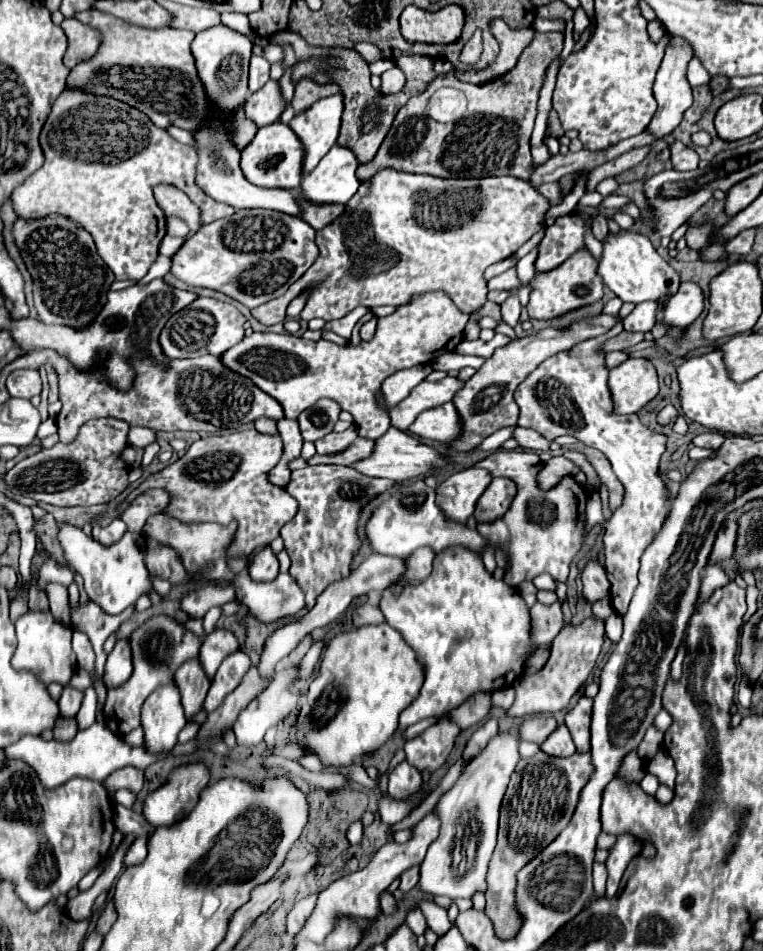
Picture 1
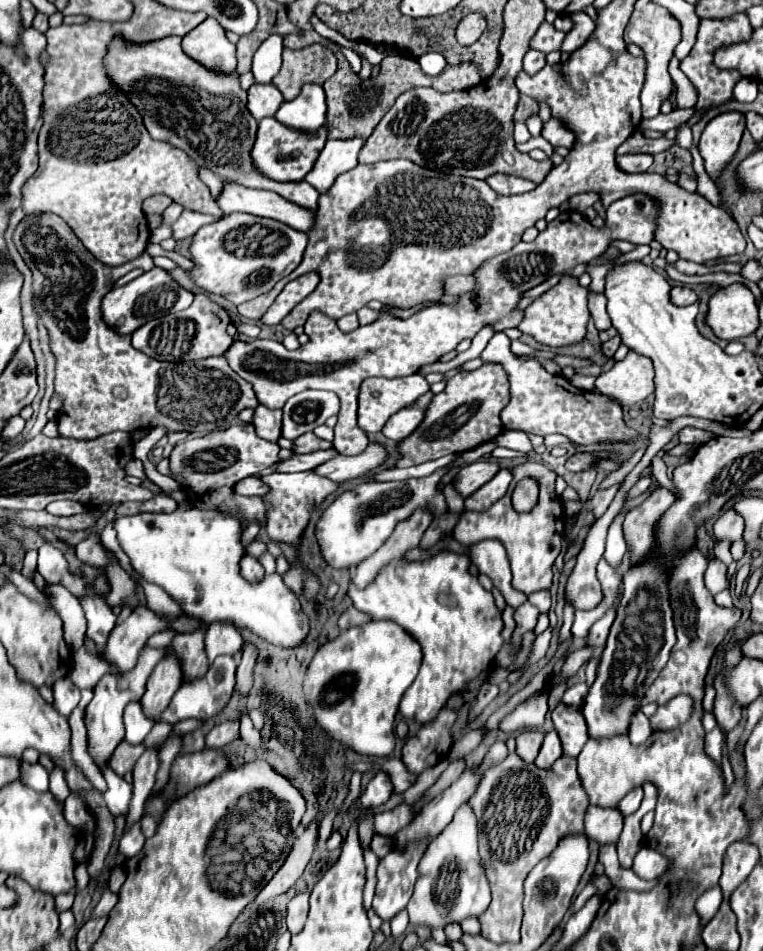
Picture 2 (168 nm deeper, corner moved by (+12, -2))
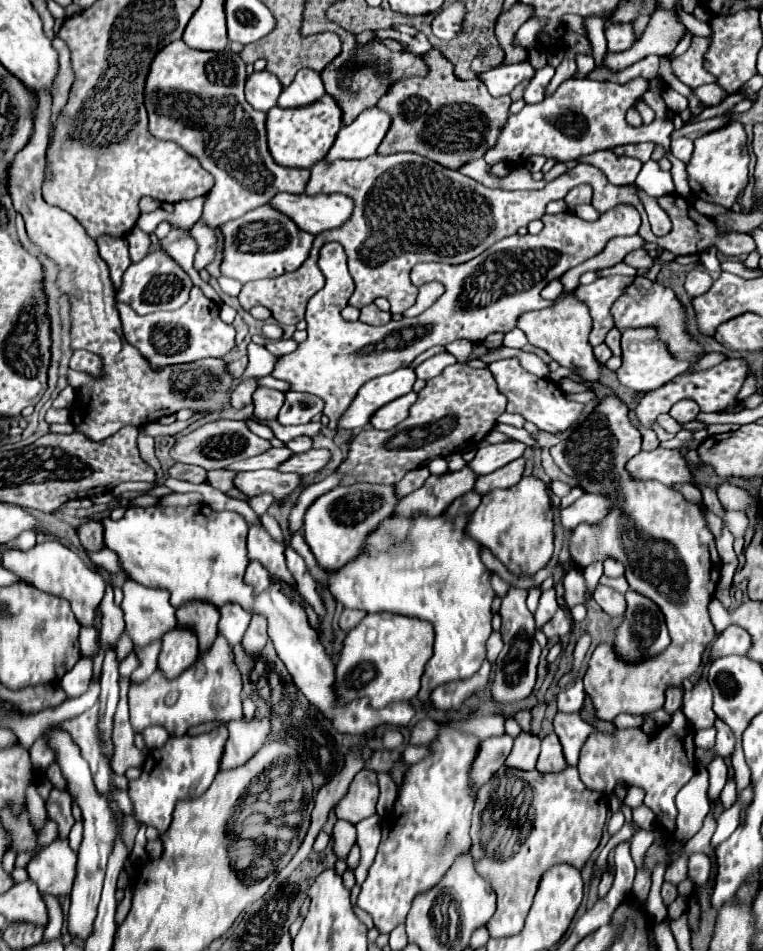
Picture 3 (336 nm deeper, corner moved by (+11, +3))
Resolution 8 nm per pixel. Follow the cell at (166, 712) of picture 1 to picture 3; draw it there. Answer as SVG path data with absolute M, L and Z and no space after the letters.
M176 627L162 637L162 651L158 657L158 671L166 679L176 679L198 659L198 639L194 631Z

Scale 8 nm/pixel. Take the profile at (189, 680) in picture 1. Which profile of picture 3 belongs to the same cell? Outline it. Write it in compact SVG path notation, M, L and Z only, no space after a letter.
M186 605L186 609L176 611L176 617L180 627L196 633L200 655L206 653L218 635L218 609L214 609L214 605Z

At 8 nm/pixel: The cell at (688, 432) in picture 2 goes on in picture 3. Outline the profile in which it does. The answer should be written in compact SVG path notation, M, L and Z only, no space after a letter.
M686 399L686 401L678 401L672 409L670 409L670 415L680 423L680 425L686 425L688 421L694 421L698 417L700 409L694 401Z

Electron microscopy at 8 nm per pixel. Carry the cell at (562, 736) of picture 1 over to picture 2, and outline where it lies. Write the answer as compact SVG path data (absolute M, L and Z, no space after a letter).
M551 730L549 734L545 734L545 742L543 742L541 752L539 752L537 760L535 760L535 766L547 770L559 756L561 756L561 742L559 742L557 732Z

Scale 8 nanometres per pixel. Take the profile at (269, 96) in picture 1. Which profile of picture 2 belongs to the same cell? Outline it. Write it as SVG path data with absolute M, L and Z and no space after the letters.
M253 84L249 90L249 102L247 102L247 108L251 112L253 118L261 120L261 118L267 118L267 116L275 116L275 112L279 110L279 106L283 104L283 96L279 94L277 86L273 84Z

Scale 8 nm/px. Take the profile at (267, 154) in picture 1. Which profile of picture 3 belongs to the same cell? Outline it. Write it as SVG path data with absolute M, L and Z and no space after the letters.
M324 95L322 101L306 107L306 109L272 107L268 111L268 119L266 119L270 155L282 167L310 169L320 159L324 159L324 155L328 153L330 145L334 143L334 137L340 131L340 127L342 127L342 113L330 95Z

